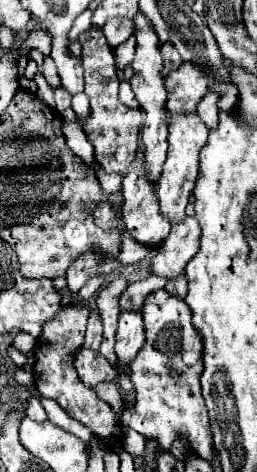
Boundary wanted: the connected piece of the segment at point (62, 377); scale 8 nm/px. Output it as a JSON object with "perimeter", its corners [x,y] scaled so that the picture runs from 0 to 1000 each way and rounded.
{"perimeter":[[[272,642],[272,646],[249,646],[218,663],[210,676],[179,680],[171,701],[156,706],[140,735],[132,735],[140,824],[187,845],[210,845],[280,888],[342,905],[412,947],[436,947],[436,943],[459,943],[475,930],[475,905],[451,888],[451,875],[436,875],[436,862],[311,807],[288,782],[288,752],[296,744],[311,744],[327,727],[342,667],[350,667],[350,655],[335,646]]]}

